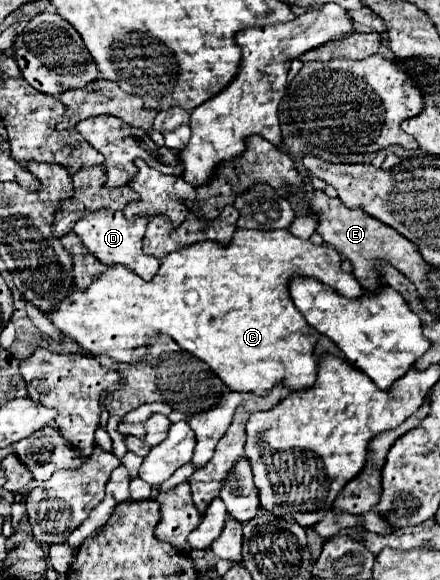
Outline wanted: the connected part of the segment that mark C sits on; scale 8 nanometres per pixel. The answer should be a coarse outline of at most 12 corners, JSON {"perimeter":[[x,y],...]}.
{"perimeter":[[238,230],[112,266],[48,318],[134,364],[166,334],[234,392],[316,382],[290,278],[346,298],[332,246]]}

